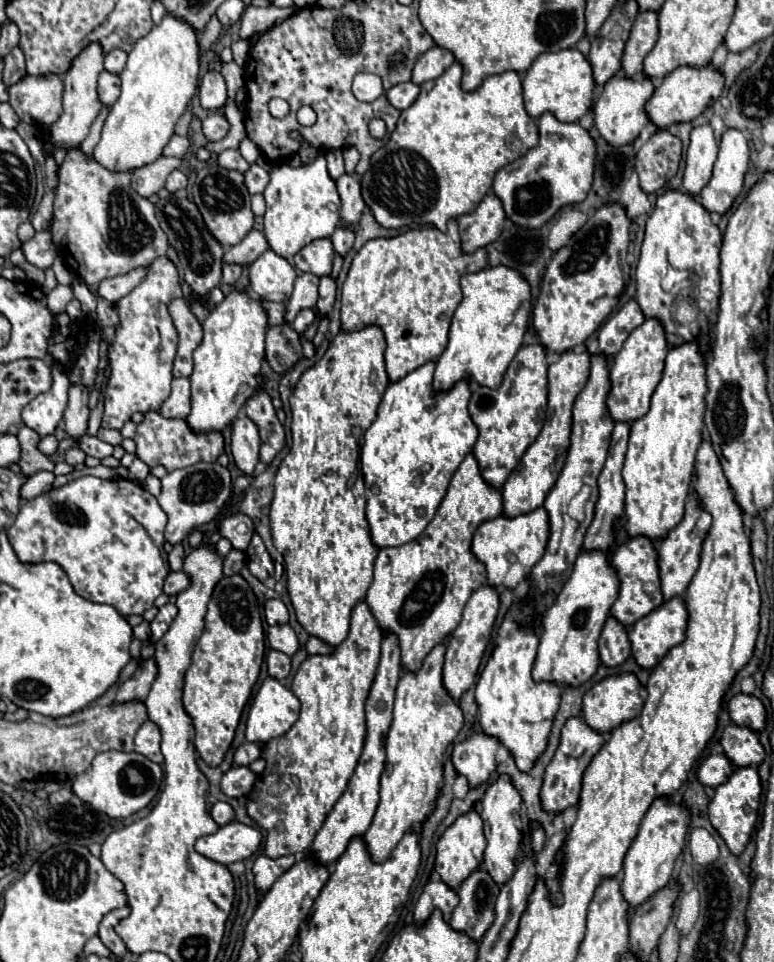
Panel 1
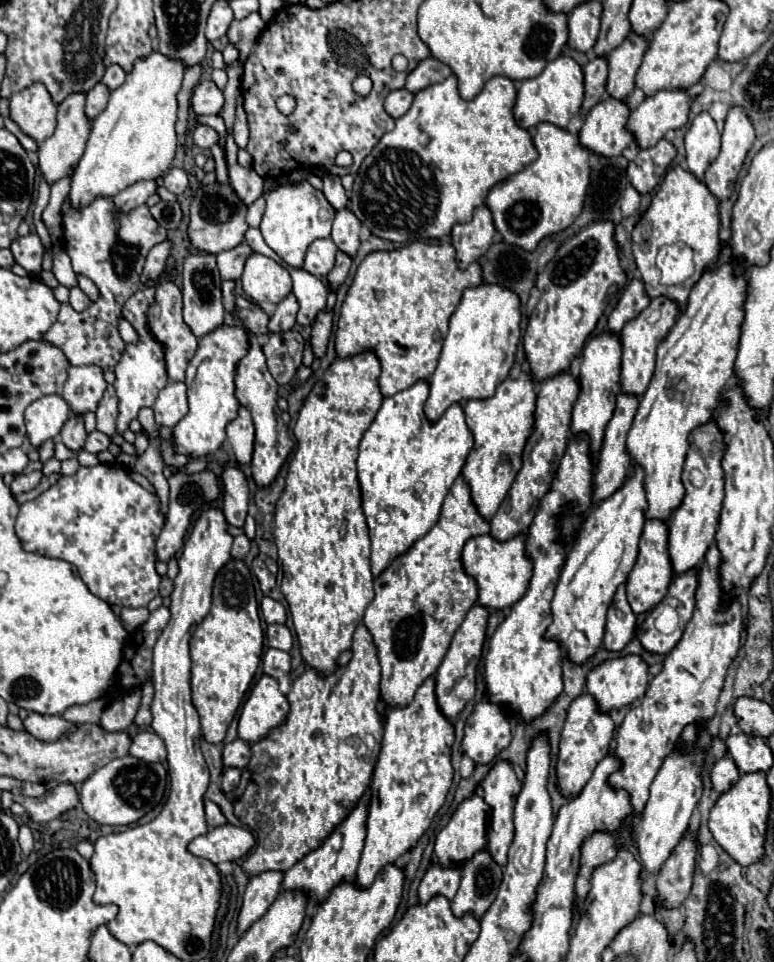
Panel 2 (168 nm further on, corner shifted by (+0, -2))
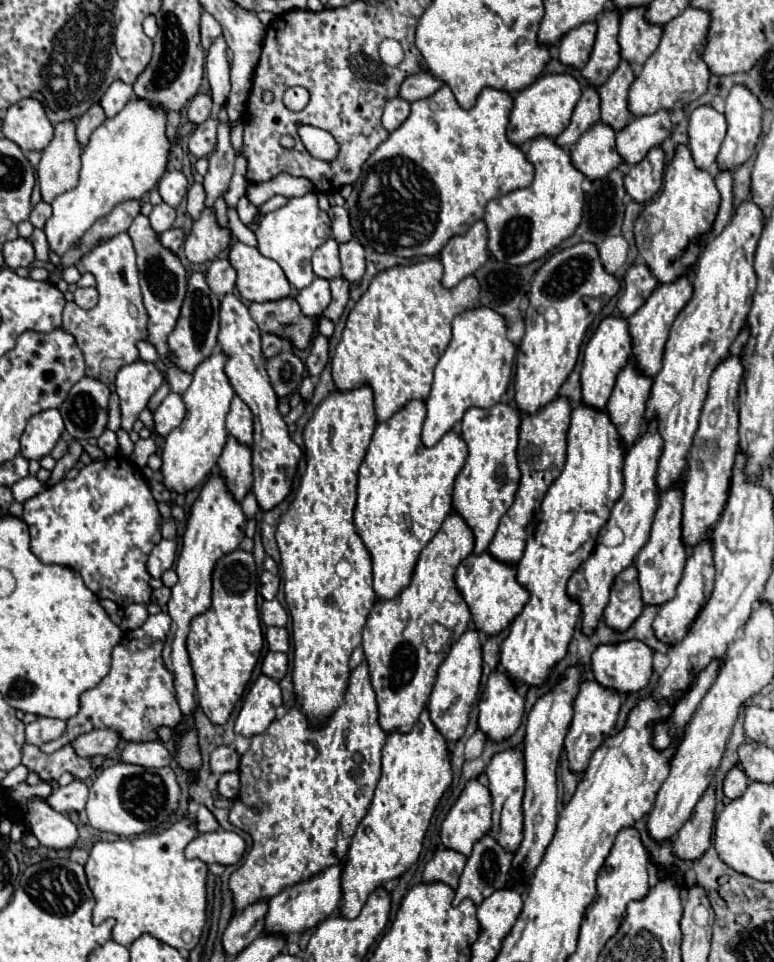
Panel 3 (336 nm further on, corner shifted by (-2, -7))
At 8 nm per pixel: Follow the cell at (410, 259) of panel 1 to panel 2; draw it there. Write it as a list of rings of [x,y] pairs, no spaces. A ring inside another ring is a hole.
[[[413,243],[395,251],[375,251],[369,253],[359,265],[353,285],[349,287],[347,299],[341,309],[341,317],[335,333],[335,351],[337,357],[349,359],[365,351],[373,351],[381,363],[379,389],[383,397],[391,397],[417,381],[427,381],[435,367],[437,359],[447,335],[449,317],[459,305],[461,293],[467,287],[481,285],[481,267],[479,263],[471,263],[465,271],[461,271],[455,263],[455,249],[451,243]]]

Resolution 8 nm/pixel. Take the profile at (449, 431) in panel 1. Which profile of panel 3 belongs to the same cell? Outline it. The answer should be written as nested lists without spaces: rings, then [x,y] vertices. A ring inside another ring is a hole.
[[[411,400],[401,410],[397,410],[389,420],[379,422],[367,448],[365,460],[361,462],[358,470],[355,528],[371,554],[373,590],[377,592],[379,598],[395,598],[397,592],[401,592],[401,588],[409,584],[417,556],[427,546],[427,542],[437,534],[443,520],[451,512],[453,484],[469,452],[465,440],[455,430],[449,430],[435,446],[427,448],[421,442],[423,420],[425,420],[425,402]]]

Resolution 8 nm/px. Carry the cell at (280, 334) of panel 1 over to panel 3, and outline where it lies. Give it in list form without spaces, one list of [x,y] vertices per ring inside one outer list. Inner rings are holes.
[[[281,352],[267,360],[267,374],[269,374],[271,386],[279,398],[289,396],[299,388],[303,376],[305,376],[303,372],[305,372],[305,364],[293,352]]]

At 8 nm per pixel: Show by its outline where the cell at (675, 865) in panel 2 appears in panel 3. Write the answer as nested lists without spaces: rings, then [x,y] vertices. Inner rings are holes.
[[[713,788],[701,796],[697,802],[691,818],[685,826],[677,832],[673,840],[673,854],[679,860],[699,860],[711,844],[711,830],[713,830],[713,812],[715,812],[715,794]]]

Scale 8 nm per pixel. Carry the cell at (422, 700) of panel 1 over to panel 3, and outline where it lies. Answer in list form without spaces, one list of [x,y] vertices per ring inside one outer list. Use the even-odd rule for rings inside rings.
[[[423,708],[409,732],[391,732],[383,746],[381,778],[371,808],[353,836],[343,868],[341,890],[345,904],[341,904],[341,914],[345,918],[357,918],[375,888],[401,876],[419,858],[431,816],[451,782],[453,770],[447,740],[431,722],[429,710]]]

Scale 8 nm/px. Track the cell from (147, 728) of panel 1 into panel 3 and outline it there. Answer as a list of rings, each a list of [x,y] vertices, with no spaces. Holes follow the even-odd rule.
[[[159,740],[151,742],[129,742],[121,754],[123,762],[139,764],[145,768],[163,768],[169,766],[171,754]]]

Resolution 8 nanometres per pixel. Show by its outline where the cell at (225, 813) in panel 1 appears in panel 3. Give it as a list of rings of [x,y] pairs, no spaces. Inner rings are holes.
[[[199,806],[199,808],[197,808],[195,820],[197,820],[197,828],[199,828],[199,832],[215,832],[215,830],[221,828],[219,822],[215,820],[215,816],[209,812],[207,806]]]

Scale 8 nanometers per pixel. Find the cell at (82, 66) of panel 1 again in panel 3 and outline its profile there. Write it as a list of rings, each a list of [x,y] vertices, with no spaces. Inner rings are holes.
[[[63,120],[55,126],[55,138],[43,150],[37,166],[37,180],[45,202],[53,202],[61,192],[77,184],[81,170],[81,144],[75,136],[75,122]]]

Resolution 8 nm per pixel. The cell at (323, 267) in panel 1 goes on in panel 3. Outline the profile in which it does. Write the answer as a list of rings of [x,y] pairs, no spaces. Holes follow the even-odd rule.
[[[329,238],[325,244],[321,244],[315,252],[313,252],[313,272],[319,278],[331,280],[335,276],[341,274],[341,262],[339,262],[339,252],[337,252],[337,242],[333,238]]]

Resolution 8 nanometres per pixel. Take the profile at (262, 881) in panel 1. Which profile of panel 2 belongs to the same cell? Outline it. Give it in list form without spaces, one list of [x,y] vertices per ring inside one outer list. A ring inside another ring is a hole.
[[[279,871],[261,873],[249,881],[245,895],[243,895],[241,911],[237,917],[239,935],[243,935],[251,927],[251,923],[255,923],[267,913],[267,909],[271,907],[271,903],[277,899],[281,891],[281,881],[283,881],[283,873]]]

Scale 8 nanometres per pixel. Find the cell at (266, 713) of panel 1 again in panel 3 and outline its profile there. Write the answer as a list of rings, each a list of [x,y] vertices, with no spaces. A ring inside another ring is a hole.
[[[261,674],[255,680],[255,684],[249,688],[247,698],[239,710],[235,722],[235,734],[245,738],[263,734],[269,728],[269,724],[275,720],[281,702],[283,700],[279,684],[273,678]]]

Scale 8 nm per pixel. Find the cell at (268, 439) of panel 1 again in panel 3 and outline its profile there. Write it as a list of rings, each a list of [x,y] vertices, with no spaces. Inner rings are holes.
[[[227,294],[221,300],[221,330],[219,330],[219,344],[223,352],[229,354],[225,364],[225,374],[235,390],[235,394],[251,408],[255,420],[255,442],[253,450],[253,494],[257,496],[259,506],[273,508],[285,500],[291,490],[291,478],[297,470],[297,462],[301,458],[301,448],[289,438],[287,424],[277,408],[277,394],[269,382],[265,370],[265,356],[261,352],[261,330],[249,316],[247,306],[235,296]]]

